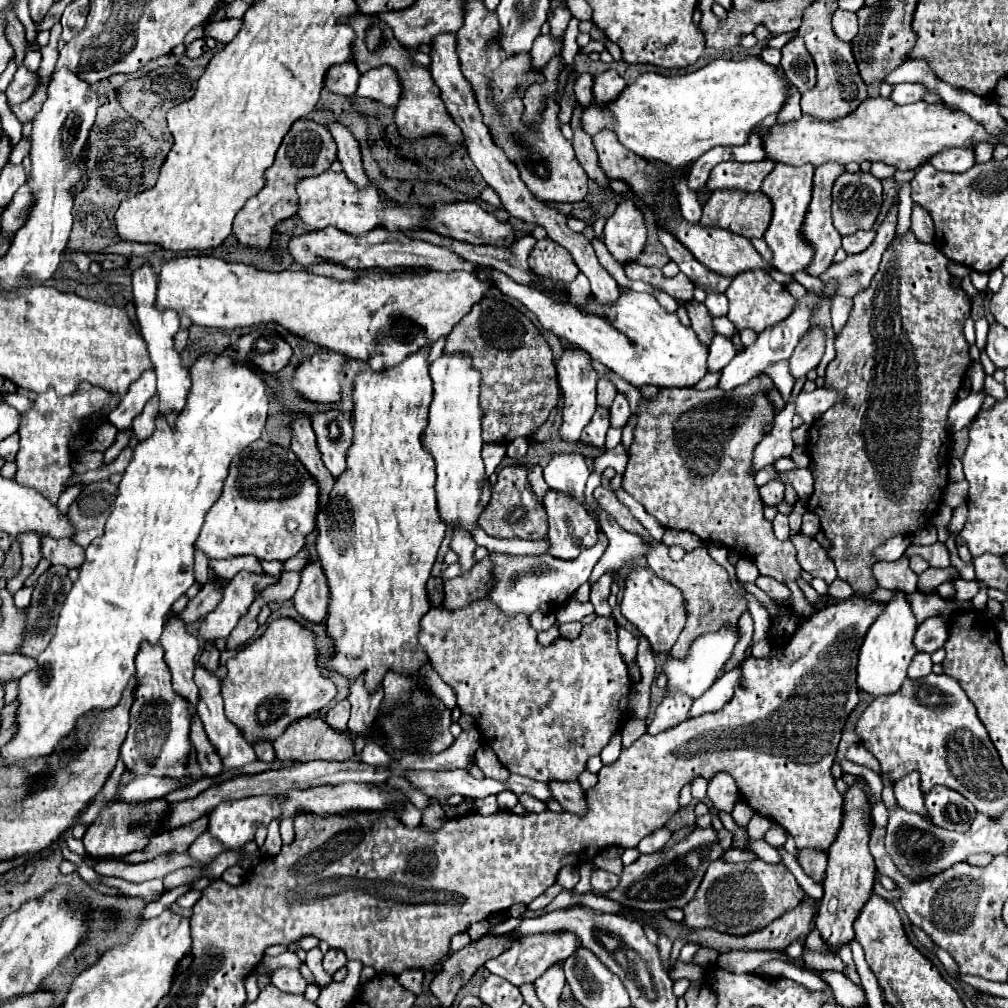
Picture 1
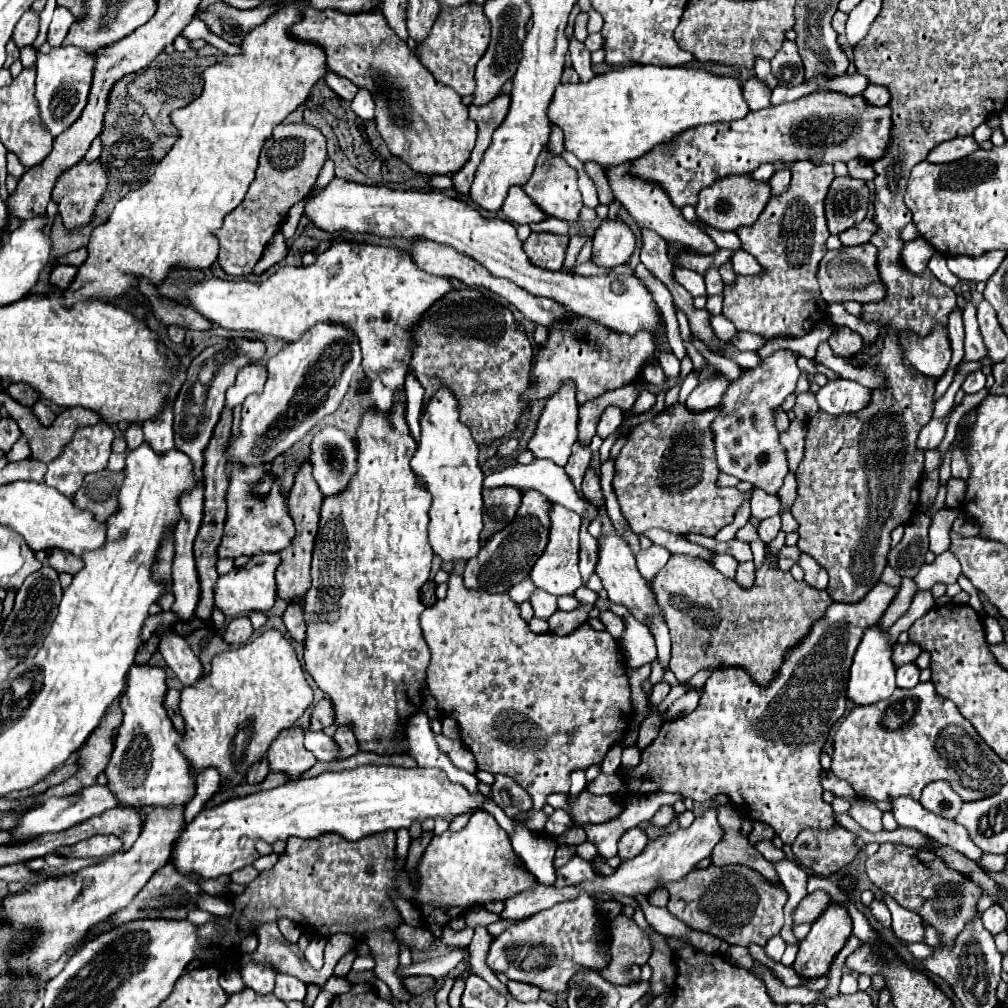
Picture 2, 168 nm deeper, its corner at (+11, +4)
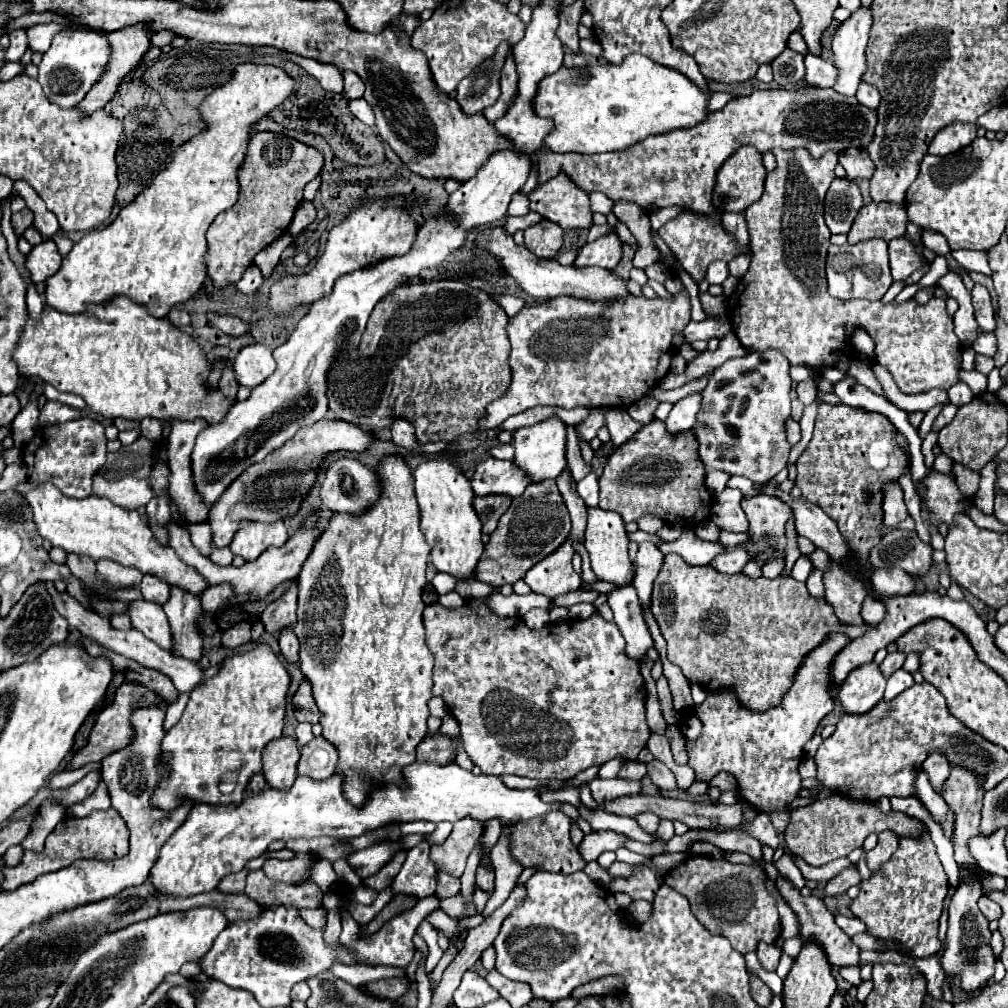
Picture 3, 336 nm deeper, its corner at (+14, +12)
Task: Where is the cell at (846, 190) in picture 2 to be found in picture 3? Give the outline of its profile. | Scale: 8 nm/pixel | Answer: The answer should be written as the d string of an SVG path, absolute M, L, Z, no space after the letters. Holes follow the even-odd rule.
M836 178L824 200L824 218L832 234L848 234L860 208L864 206L860 188L854 180Z

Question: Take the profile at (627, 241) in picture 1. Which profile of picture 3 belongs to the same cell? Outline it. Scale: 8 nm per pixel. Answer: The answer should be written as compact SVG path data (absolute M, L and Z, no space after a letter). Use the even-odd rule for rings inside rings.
M610 232L598 238L596 242L588 242L584 248L580 248L574 266L578 268L600 266L606 270L614 270L620 258L622 258L622 242L614 232Z

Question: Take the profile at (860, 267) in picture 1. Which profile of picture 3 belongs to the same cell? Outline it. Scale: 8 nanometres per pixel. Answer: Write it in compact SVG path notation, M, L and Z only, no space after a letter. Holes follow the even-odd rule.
M872 238L862 244L844 244L830 246L826 260L826 276L828 276L828 292L834 298L850 300L864 298L870 302L882 300L892 284L890 266L888 266L888 244L880 238Z

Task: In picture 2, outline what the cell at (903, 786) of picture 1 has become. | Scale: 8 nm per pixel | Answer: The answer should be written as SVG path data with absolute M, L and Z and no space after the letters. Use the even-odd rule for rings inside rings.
M899 796L893 800L893 816L899 826L915 828L929 838L937 840L943 846L949 846L961 854L965 854L971 860L977 860L983 852L971 842L965 828L959 828L955 820L945 820L943 816L937 816L929 810L925 810L917 800Z

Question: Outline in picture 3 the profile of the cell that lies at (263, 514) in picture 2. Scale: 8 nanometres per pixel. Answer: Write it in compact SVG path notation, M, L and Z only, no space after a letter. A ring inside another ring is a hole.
M244 522L238 534L234 536L230 550L236 556L242 556L246 562L250 562L256 560L270 546L284 546L288 538L290 536L284 522L276 522L276 524Z

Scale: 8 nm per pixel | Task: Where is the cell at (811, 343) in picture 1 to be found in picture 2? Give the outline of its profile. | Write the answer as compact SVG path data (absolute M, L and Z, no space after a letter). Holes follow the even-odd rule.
M777 350L765 358L761 366L749 370L739 380L733 380L729 392L723 396L721 414L713 424L717 464L721 472L737 476L739 480L747 480L767 494L779 492L789 470L785 450L779 444L779 432L773 424L773 408L781 406L783 400L795 392L795 384L801 374L797 358L799 356L791 350Z

